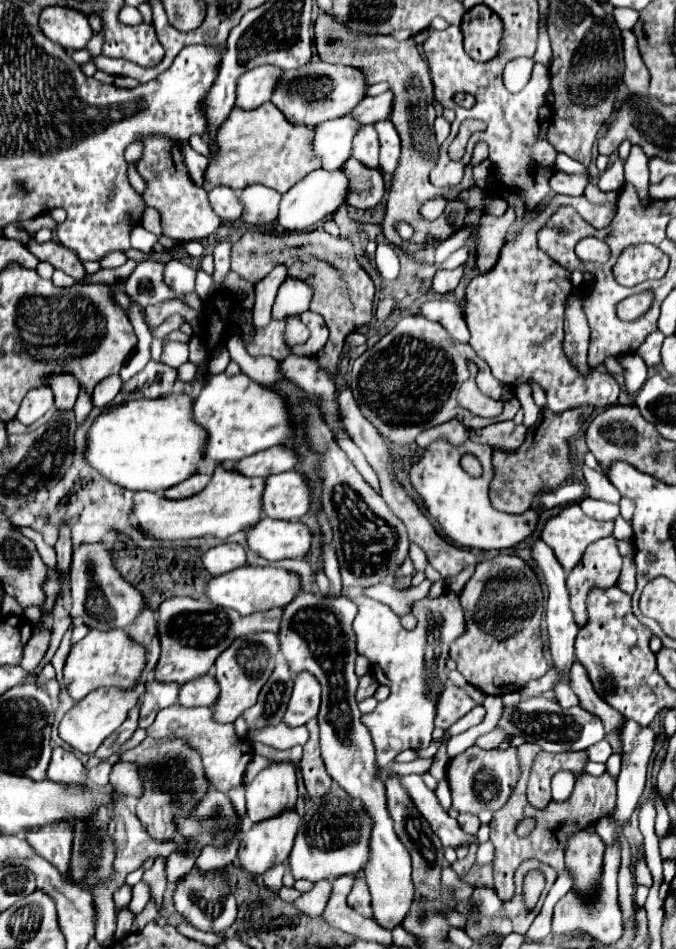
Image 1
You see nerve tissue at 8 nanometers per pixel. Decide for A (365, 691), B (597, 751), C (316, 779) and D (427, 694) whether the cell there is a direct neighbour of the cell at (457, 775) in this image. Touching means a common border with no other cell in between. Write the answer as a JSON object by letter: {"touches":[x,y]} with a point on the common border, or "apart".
{"A":"apart","B":"apart","C":"apart","D":"apart"}

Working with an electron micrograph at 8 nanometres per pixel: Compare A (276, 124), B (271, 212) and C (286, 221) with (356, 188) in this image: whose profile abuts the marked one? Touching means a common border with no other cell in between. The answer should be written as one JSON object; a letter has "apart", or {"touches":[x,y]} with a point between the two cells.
{"A":"apart","B":"apart","C":{"touches":[348,183]}}

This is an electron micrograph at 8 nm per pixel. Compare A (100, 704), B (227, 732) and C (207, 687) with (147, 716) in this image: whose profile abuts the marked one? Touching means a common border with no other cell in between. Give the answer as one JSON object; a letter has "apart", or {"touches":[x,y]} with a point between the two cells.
{"A":{"touches":[144,692]},"B":{"touches":[159,711]},"C":{"touches":[178,693]}}

